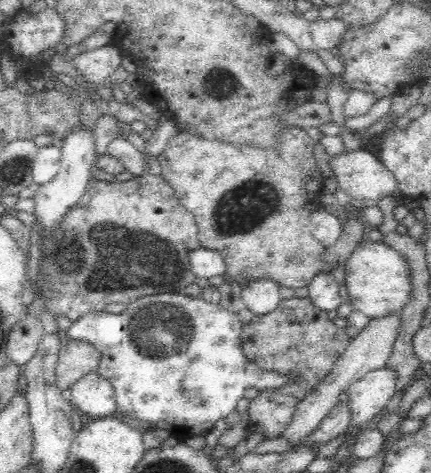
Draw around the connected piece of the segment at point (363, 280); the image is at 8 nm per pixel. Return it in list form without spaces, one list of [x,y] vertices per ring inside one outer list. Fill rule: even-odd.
[[[363,239],[345,263],[345,285],[351,307],[369,317],[384,317],[394,311],[401,311],[410,301],[410,272],[402,252],[386,245],[383,241]]]

